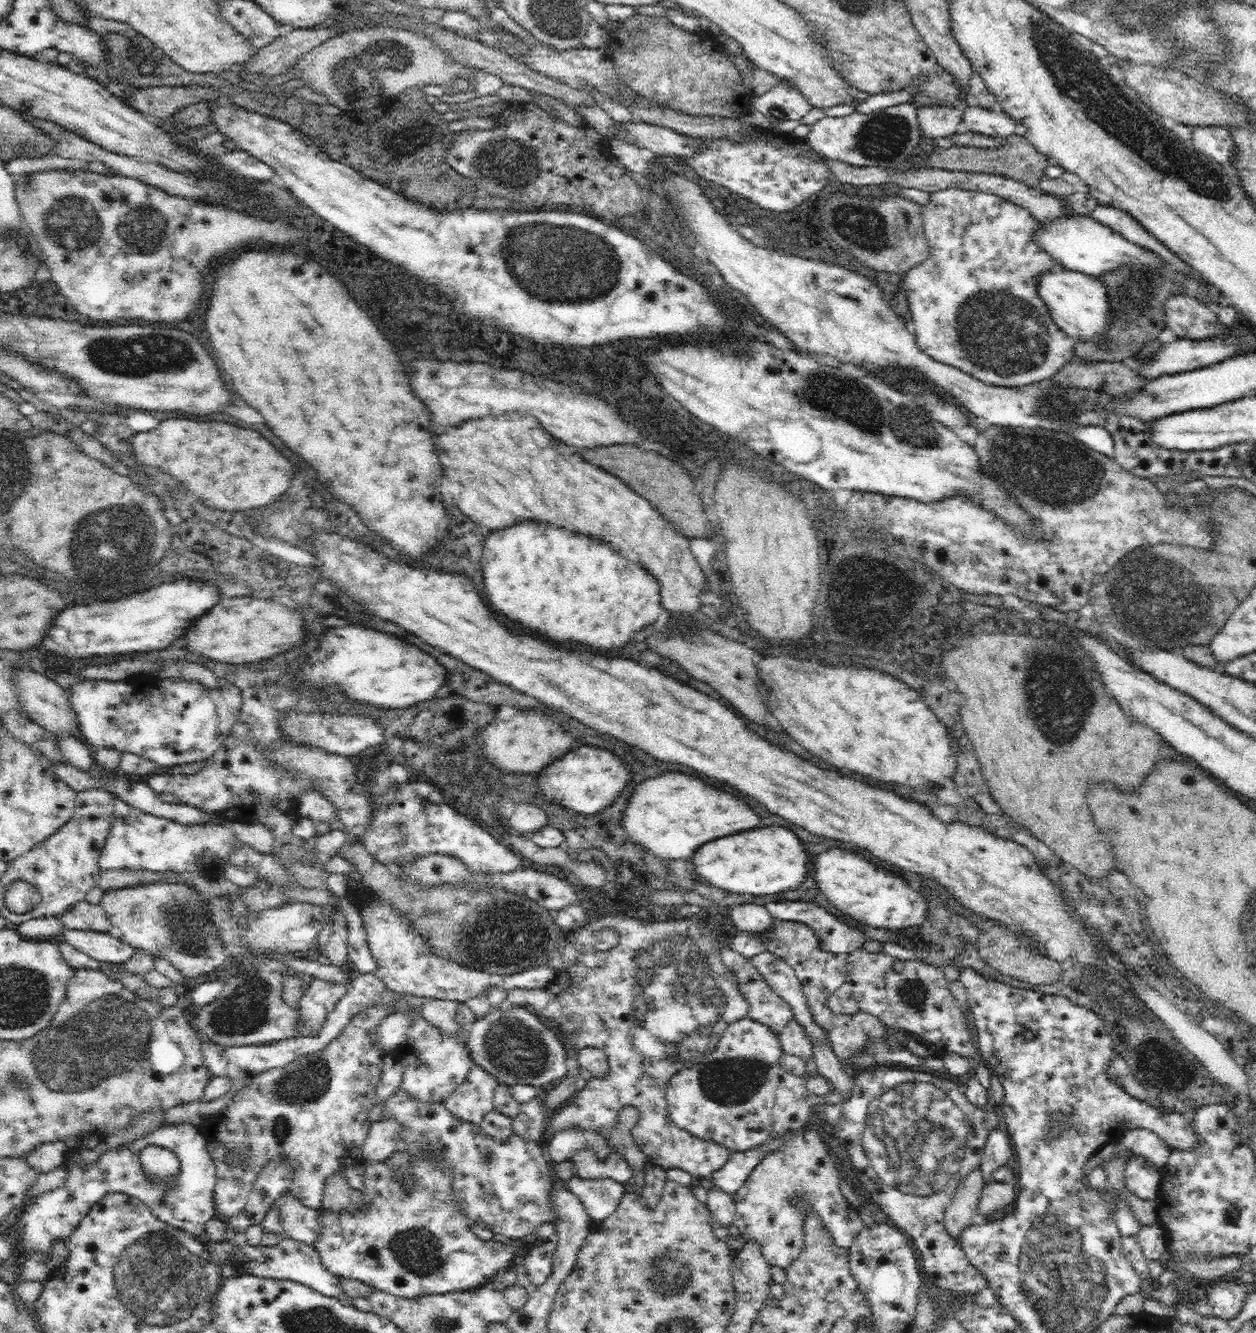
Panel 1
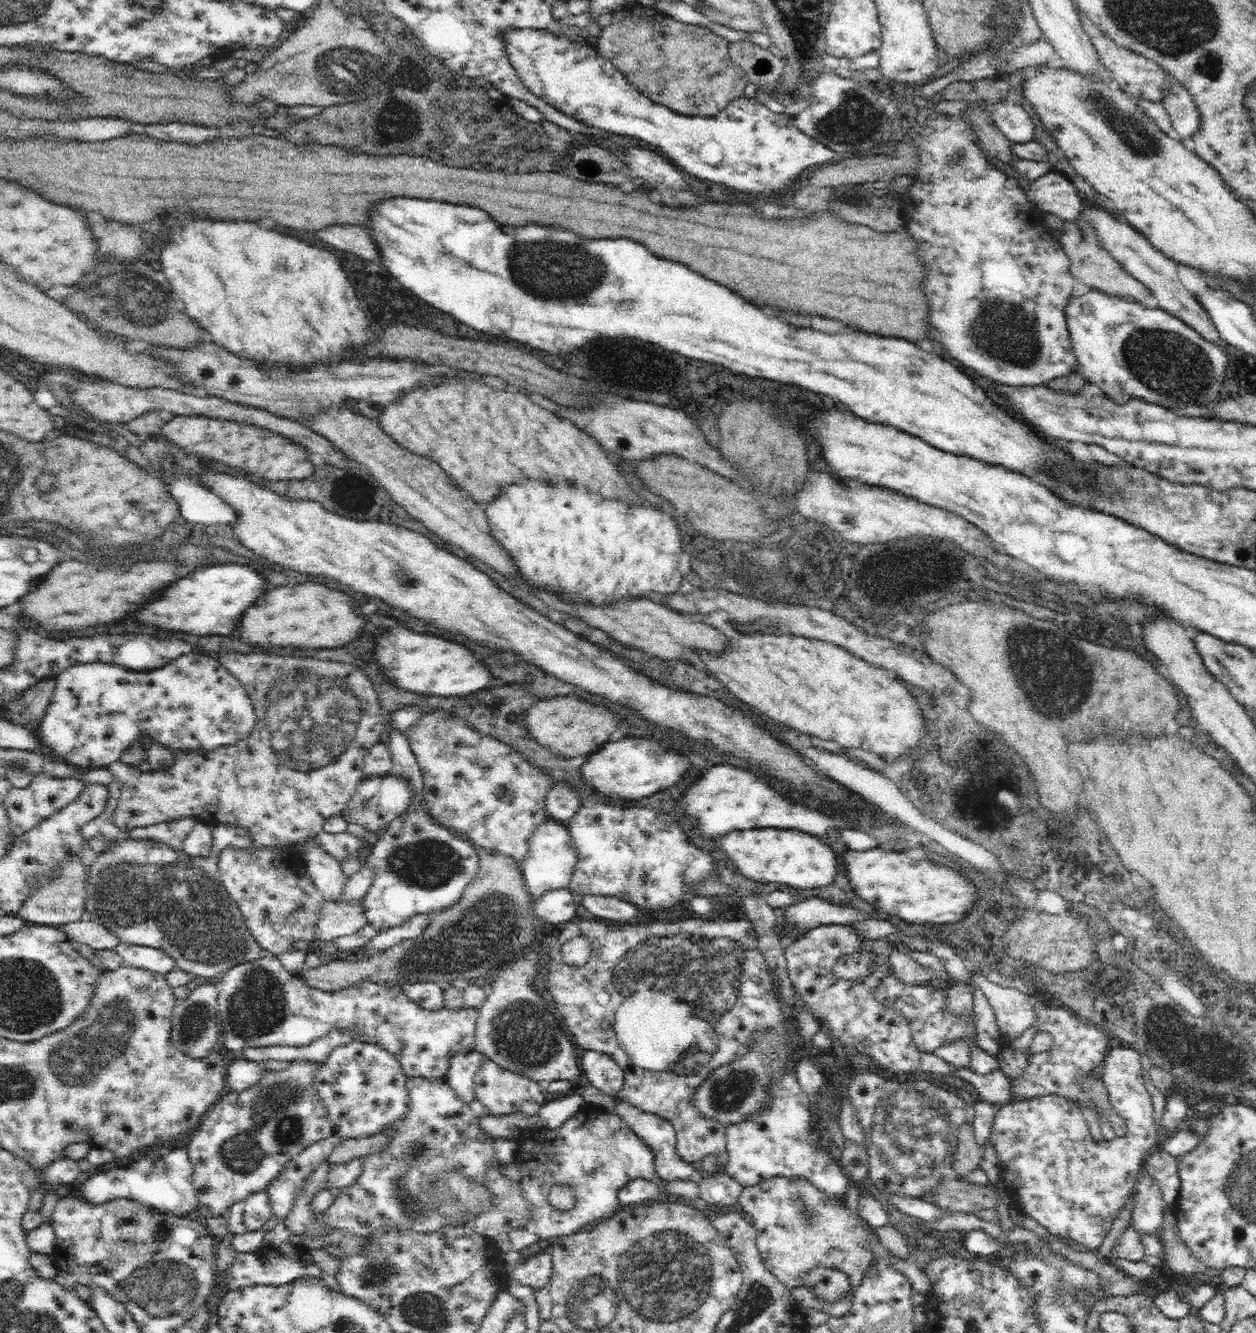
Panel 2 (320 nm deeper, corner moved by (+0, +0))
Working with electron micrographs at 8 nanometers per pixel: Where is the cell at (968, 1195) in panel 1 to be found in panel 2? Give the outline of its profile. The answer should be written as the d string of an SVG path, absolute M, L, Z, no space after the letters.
M968 1120L963 1126L959 1136L959 1149L956 1151L956 1158L952 1168L952 1175L958 1179L968 1180L974 1171L978 1170L982 1158L982 1144L975 1137L972 1128L972 1120Z

